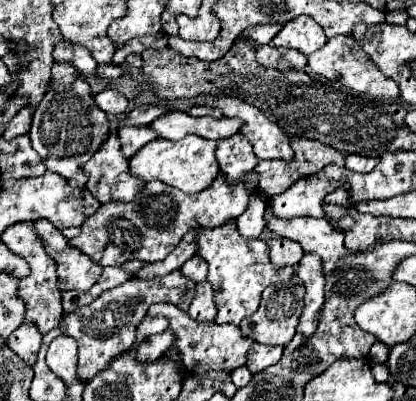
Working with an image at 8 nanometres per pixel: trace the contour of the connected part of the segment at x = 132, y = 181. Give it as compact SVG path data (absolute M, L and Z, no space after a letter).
M111 129L109 139L91 157L91 161L83 165L83 171L89 177L87 191L95 195L101 205L111 201L131 201L145 187L143 179L129 173L129 163L119 151L119 137L115 129Z

